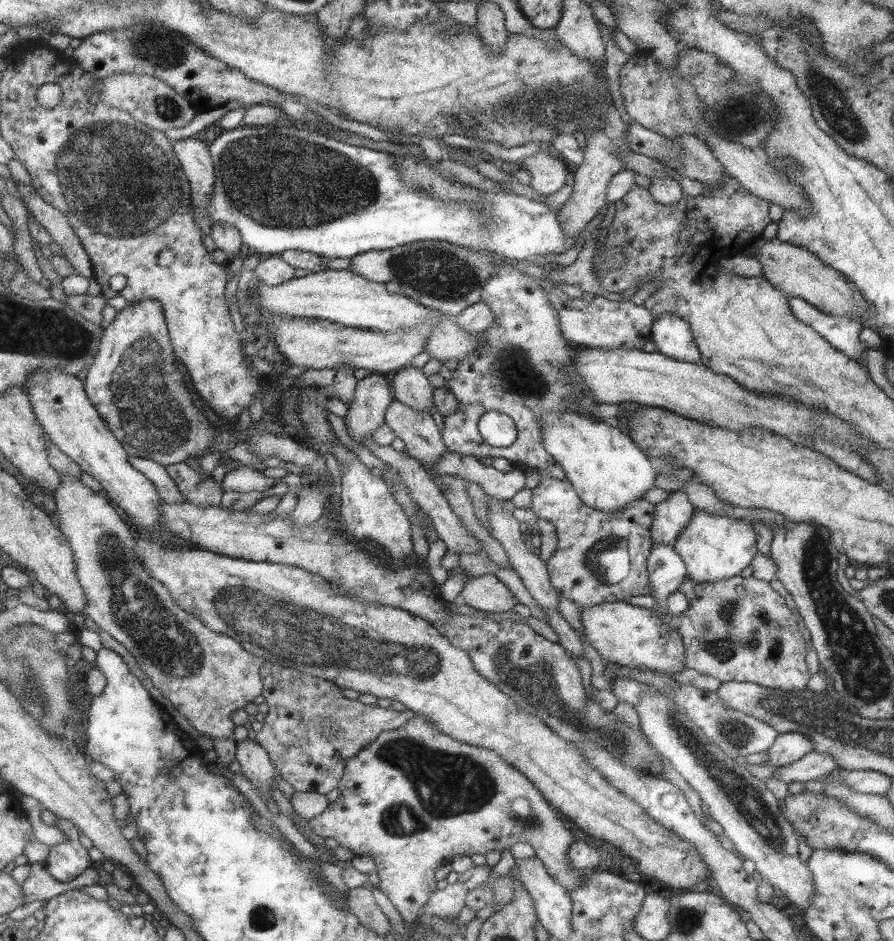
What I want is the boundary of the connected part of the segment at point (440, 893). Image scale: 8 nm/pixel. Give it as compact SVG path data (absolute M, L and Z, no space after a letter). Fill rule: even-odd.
M448 884L443 890L437 890L429 896L427 902L421 906L420 913L429 913L451 921L464 906L465 896L466 889L462 884Z

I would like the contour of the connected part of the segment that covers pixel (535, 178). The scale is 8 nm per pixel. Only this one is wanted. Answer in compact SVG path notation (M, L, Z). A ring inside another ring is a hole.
M539 149L520 162L531 176L528 186L538 194L553 194L565 185L569 165L553 151L547 153Z

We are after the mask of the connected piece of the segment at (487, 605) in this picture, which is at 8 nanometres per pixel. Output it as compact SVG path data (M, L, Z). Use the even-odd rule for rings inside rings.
M485 573L467 576L456 602L478 611L503 613L511 611L517 600L497 577Z

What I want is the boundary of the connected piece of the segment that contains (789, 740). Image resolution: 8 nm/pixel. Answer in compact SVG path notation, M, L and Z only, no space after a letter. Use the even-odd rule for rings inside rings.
M799 732L780 733L767 750L767 761L764 761L762 765L782 767L799 760L803 755L809 754L811 750L813 750L813 744L805 734Z

